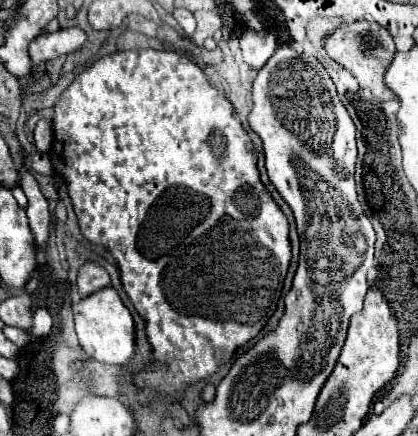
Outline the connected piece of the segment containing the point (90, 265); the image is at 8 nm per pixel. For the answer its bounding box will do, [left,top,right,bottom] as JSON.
[78,262,110,296]

